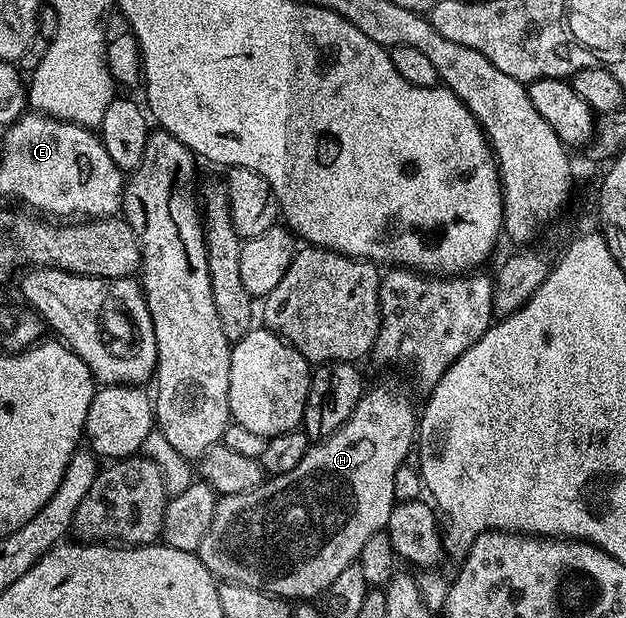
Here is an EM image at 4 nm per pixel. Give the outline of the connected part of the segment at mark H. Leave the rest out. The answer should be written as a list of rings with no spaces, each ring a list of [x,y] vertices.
[[[378,386],[375,390],[367,389],[361,400],[356,404],[352,416],[334,434],[321,439],[317,444],[311,445],[310,451],[292,468],[292,472],[275,474],[267,477],[259,486],[248,492],[236,492],[235,494],[224,494],[219,497],[216,504],[216,516],[212,516],[212,524],[208,532],[204,534],[204,540],[200,540],[200,548],[197,550],[199,560],[212,572],[215,578],[222,582],[235,582],[241,586],[247,586],[253,590],[259,590],[265,594],[273,594],[276,598],[291,600],[314,600],[326,593],[328,584],[344,572],[344,568],[355,565],[371,536],[383,533],[388,524],[388,516],[392,516],[392,508],[396,504],[392,492],[392,480],[396,480],[396,468],[400,468],[412,454],[412,447],[416,442],[416,406],[410,403],[410,398],[398,386]]]

